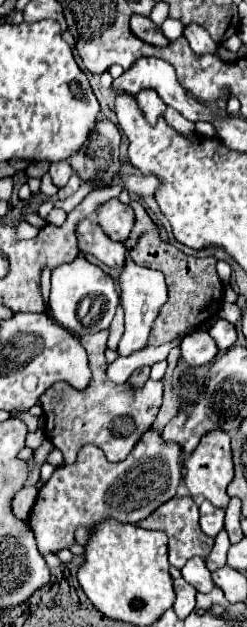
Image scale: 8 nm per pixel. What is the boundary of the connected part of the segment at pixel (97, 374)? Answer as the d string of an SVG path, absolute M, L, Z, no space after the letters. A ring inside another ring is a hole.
M99 331L93 335L75 333L75 337L81 341L89 355L93 381L85 391L75 391L67 383L55 383L39 397L45 415L47 439L63 453L65 465L71 465L77 459L77 451L87 443L97 445L109 461L123 461L157 417L163 399L163 379L149 379L139 389L131 389L129 385L117 385L107 379L107 331Z

